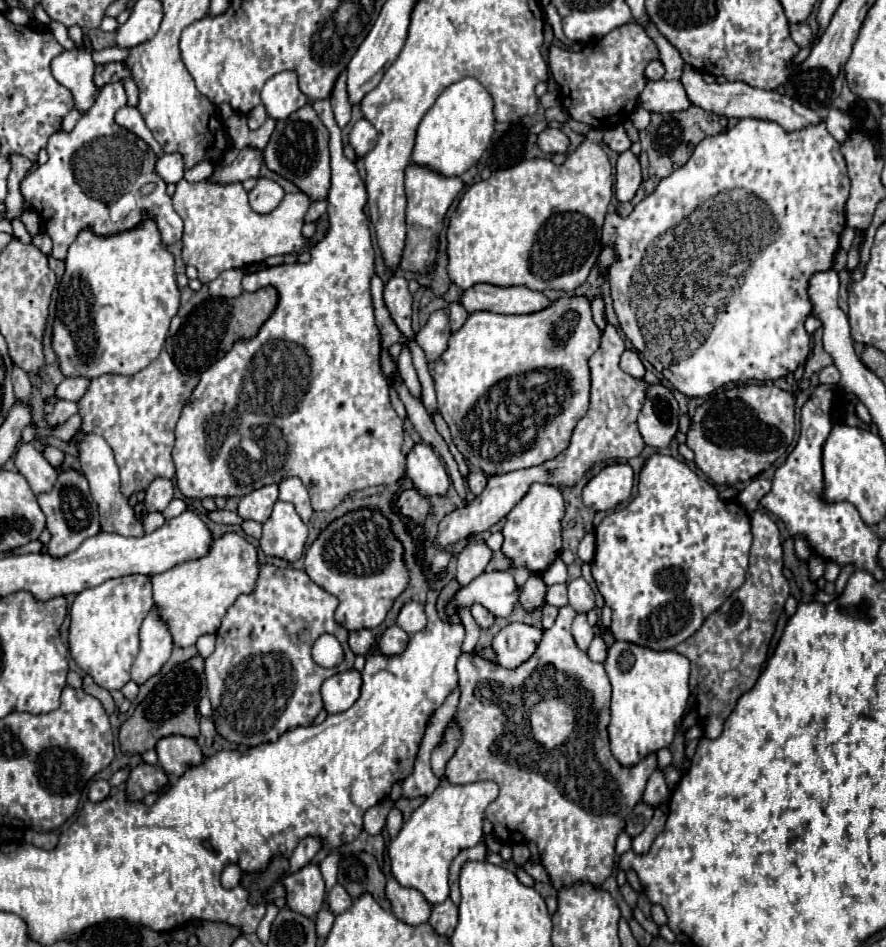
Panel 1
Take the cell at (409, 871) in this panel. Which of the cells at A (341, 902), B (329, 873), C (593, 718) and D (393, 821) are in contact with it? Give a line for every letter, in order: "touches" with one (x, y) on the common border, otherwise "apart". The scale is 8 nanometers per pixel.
A: apart
B: apart
C: touches (479, 780)
D: touches (399, 831)

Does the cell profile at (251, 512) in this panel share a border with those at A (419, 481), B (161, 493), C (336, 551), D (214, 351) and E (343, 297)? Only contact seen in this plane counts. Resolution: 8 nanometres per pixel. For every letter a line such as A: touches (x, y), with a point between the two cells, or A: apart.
A: apart
B: apart
C: apart
D: apart
E: touches (257, 488)

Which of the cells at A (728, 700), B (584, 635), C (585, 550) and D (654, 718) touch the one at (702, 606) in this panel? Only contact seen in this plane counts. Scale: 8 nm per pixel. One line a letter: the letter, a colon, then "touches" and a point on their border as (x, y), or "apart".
A: touches (733, 592)
B: apart
C: touches (594, 548)
D: touches (643, 646)

